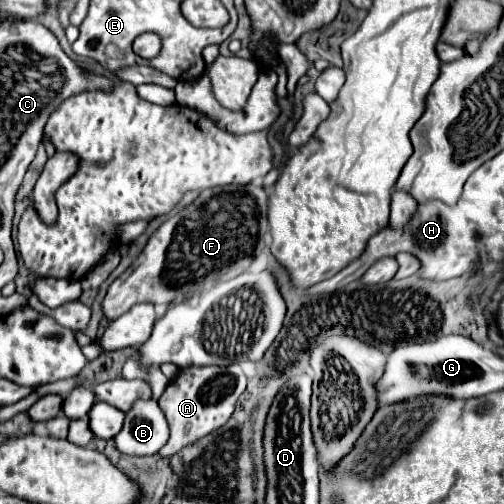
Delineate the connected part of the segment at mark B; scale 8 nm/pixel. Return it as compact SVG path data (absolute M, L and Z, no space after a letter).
M137 399L135 407L131 407L131 411L125 413L123 429L119 431L119 435L115 435L117 449L125 455L155 455L159 453L159 449L165 445L167 439L169 439L169 427L155 399Z

